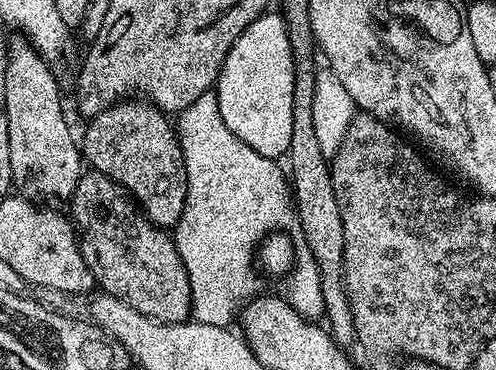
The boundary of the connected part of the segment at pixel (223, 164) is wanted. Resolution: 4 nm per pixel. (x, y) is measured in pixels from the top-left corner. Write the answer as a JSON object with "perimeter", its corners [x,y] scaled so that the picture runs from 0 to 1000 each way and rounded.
{"perimeter":[[[431,254],[397,262],[389,284],[359,303],[357,362],[373,435],[377,530],[365,586],[349,616],[353,670],[385,762],[385,838],[391,859],[399,870],[446,884],[468,870],[464,862],[474,841],[474,808],[500,805],[498,730],[506,722],[506,700],[510,711],[510,670],[526,641],[579,619],[585,603],[589,611],[591,508],[573,454],[569,462],[556,432],[494,392],[494,381],[472,365],[454,327],[446,327],[442,270]]]}

